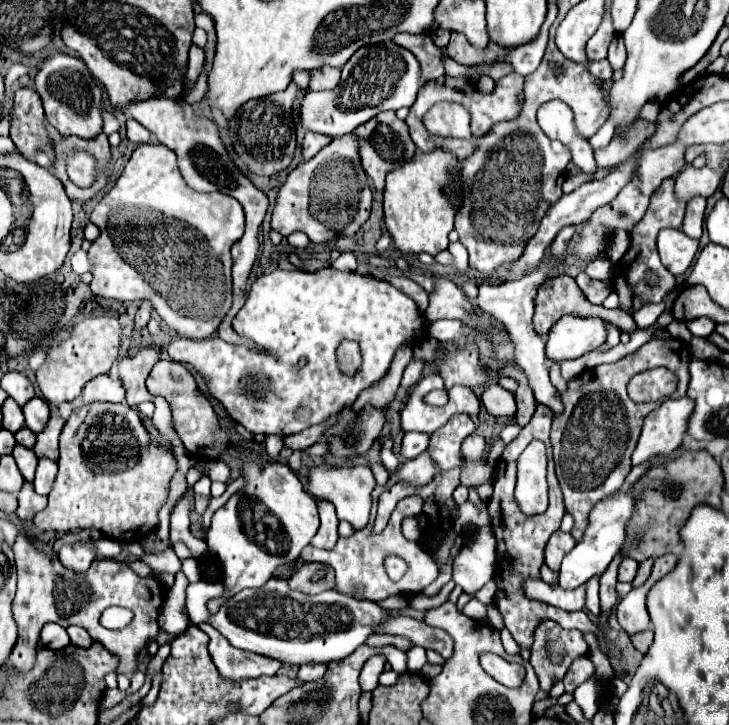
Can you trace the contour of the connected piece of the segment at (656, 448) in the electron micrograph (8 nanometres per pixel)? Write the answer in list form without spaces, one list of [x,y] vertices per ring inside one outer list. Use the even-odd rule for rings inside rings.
[[[688,396],[678,400],[664,400],[660,408],[650,412],[644,420],[638,446],[632,454],[632,464],[638,466],[660,454],[670,456],[686,438],[692,412],[694,402]]]

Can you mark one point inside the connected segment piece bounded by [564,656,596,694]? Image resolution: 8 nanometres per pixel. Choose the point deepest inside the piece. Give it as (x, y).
(581, 670)

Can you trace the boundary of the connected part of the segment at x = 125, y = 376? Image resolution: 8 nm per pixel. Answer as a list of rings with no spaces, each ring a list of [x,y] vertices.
[[[144,348],[132,358],[124,358],[118,364],[118,376],[126,388],[126,404],[138,406],[144,400],[152,400],[152,394],[146,390],[146,378],[152,366],[158,362],[158,352],[154,348]]]

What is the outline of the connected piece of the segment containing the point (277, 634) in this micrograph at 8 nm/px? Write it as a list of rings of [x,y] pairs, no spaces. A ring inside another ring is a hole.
[[[272,578],[268,580],[268,584],[260,586],[260,588],[252,588],[252,590],[242,590],[236,596],[232,596],[232,600],[228,600],[228,604],[222,604],[218,614],[208,614],[207,601],[209,599],[219,597],[224,593],[224,587],[219,580],[205,581],[201,579],[196,583],[189,583],[186,588],[186,610],[188,616],[194,624],[200,622],[210,622],[216,630],[222,632],[222,636],[240,650],[248,650],[248,652],[256,652],[268,658],[274,658],[286,666],[302,666],[302,664],[330,664],[330,662],[340,662],[346,656],[350,656],[358,646],[366,644],[368,636],[376,634],[376,630],[388,622],[390,612],[384,610],[382,606],[378,606],[376,602],[368,602],[368,600],[354,600],[346,594],[340,594],[336,590],[328,590],[328,592],[320,592],[316,596],[306,596],[302,592],[294,592],[290,590],[286,580],[278,580]]]

